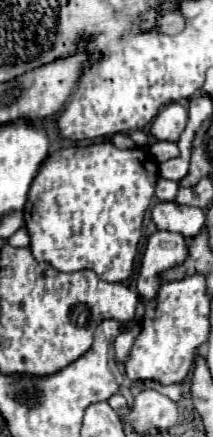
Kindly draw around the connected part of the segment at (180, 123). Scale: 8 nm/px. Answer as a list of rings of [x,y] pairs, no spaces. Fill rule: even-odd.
[[[180,103],[164,107],[150,127],[150,135],[158,141],[178,141],[188,121],[188,111]]]

